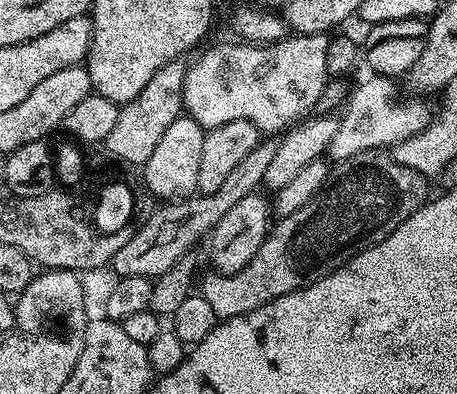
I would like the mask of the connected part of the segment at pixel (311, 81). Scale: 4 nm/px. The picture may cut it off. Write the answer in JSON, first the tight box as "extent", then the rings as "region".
{"extent":[181,34,330,132],"region":[[[299,34],[268,44],[234,40],[211,47],[206,54],[188,63],[181,97],[184,113],[206,128],[231,124],[231,120],[251,120],[251,124],[255,124],[262,132],[288,131],[298,119],[305,116],[300,114],[307,113],[320,100],[325,90],[325,81],[330,77],[327,72],[329,39],[329,34]]]}

